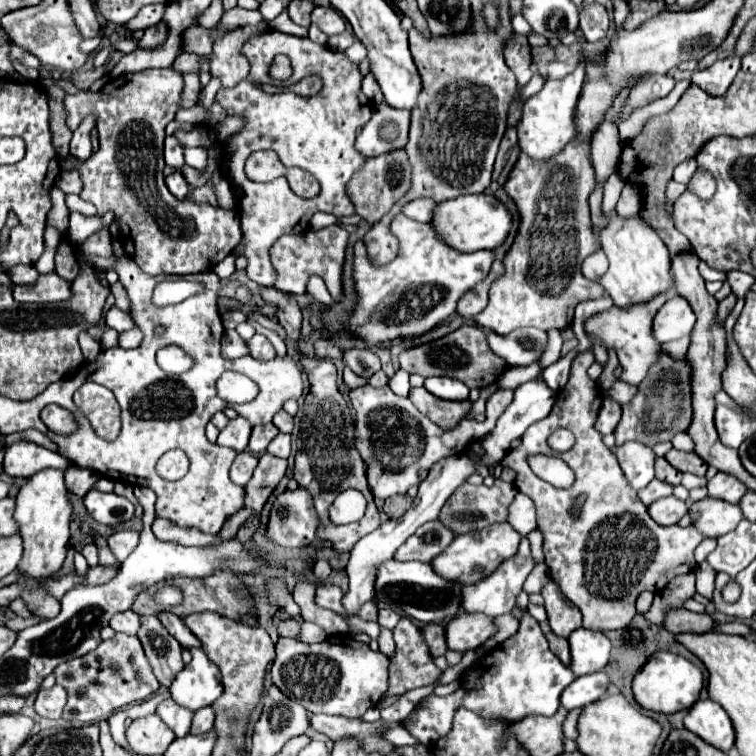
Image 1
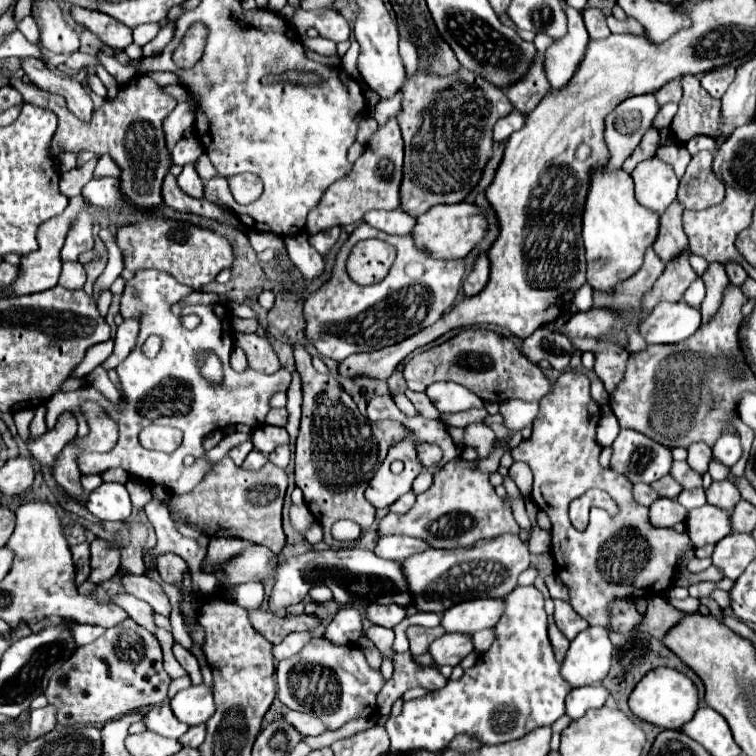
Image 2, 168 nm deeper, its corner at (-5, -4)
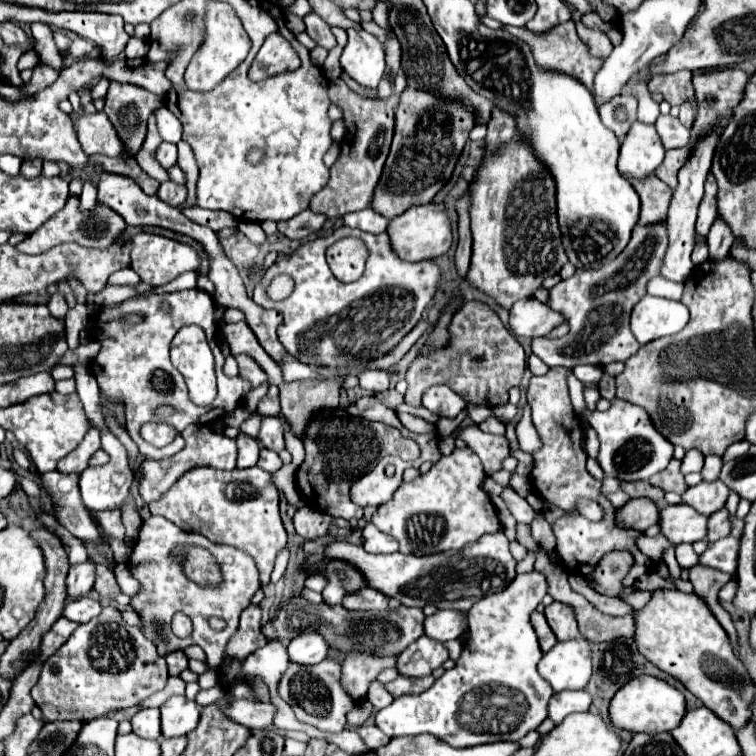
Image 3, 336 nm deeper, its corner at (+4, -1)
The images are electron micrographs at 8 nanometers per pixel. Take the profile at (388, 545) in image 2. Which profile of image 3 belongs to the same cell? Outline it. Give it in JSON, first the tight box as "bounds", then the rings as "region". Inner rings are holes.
{"bounds":[362,524,398,554],"region":[[[366,524],[366,528],[362,530],[362,548],[366,552],[374,552],[374,554],[390,554],[398,550],[398,542],[394,542],[394,538],[390,538],[388,534],[376,530],[374,524]]]}

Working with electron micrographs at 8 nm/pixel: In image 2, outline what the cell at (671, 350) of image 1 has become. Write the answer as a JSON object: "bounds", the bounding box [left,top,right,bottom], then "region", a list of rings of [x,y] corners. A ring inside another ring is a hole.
{"bounds":[701,265,729,325],"region":[[[709,265],[709,269],[703,275],[703,281],[707,285],[707,297],[701,303],[701,315],[703,315],[703,325],[705,325],[719,311],[723,293],[725,293],[725,289],[729,285],[729,277],[727,277],[727,271],[725,271],[723,265],[721,267]]]}

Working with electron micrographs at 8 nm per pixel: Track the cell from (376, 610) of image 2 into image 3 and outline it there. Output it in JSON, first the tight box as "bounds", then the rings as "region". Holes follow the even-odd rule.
{"bounds":[342,588,388,610],"region":[[[362,588],[346,594],[346,598],[342,598],[342,606],[348,610],[386,610],[388,598],[374,588]]]}

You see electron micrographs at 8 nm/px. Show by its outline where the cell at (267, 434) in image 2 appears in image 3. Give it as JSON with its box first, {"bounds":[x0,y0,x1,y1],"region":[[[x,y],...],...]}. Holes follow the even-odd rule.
{"bounds":[258,416,284,450],"region":[[[264,416],[262,418],[262,428],[260,428],[260,436],[258,440],[262,442],[264,448],[270,450],[284,450],[284,428],[278,416]]]}

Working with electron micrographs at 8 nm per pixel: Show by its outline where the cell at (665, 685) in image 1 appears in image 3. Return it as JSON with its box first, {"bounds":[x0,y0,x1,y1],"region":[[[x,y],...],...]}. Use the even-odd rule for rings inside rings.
{"bounds":[610,676,686,734],"region":[[[636,676],[634,680],[626,682],[622,690],[610,702],[610,720],[616,728],[628,730],[632,734],[660,734],[670,732],[680,724],[680,718],[686,714],[684,694],[678,692],[668,682],[654,678],[654,676]]]}

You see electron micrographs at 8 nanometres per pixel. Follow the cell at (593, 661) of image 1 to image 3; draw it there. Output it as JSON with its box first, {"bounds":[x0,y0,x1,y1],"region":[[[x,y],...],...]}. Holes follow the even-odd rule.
{"bounds":[538,638,592,692],"region":[[[584,638],[558,642],[538,662],[538,674],[554,692],[582,690],[592,674],[590,642],[584,642]]]}

